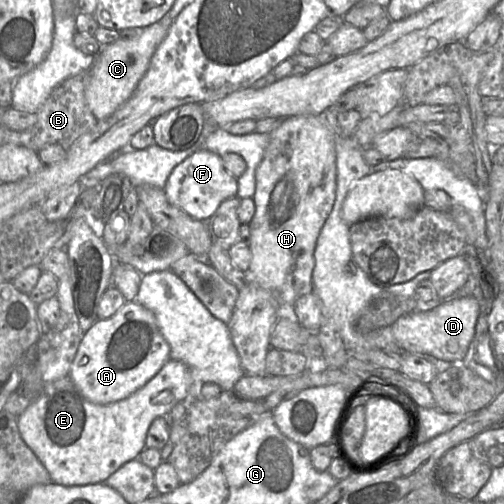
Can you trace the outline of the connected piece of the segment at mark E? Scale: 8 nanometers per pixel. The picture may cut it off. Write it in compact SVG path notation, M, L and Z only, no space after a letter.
M173 359L168 360L162 367L162 369L142 388L123 400L109 404L96 404L89 401L80 393L80 391L76 388L69 377L64 377L46 385L38 399L30 404L25 409L25 411L17 417L17 425L22 439L47 469L53 483L63 486L83 486L88 484L104 483L109 476L116 472L125 463L139 458L140 453L146 448L146 436L151 423L158 417L167 417L172 408L179 402L183 401L186 410L188 410L190 405L194 401L199 399L200 387L201 386L198 386L196 383L193 382L188 367L184 363Z

